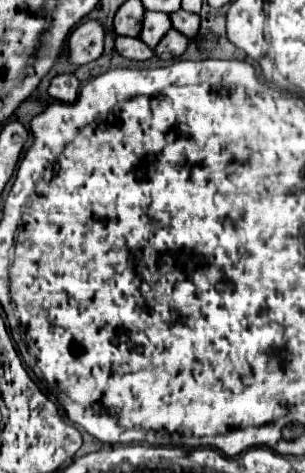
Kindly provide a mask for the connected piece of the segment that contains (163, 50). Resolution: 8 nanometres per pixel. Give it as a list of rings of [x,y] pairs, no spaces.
[[[170,29],[170,33],[164,35],[164,39],[158,43],[158,47],[154,51],[160,59],[168,61],[168,59],[180,57],[186,51],[186,47],[188,47],[188,37],[184,37],[176,29]]]

